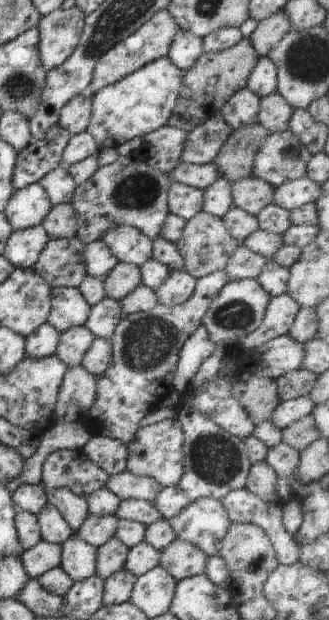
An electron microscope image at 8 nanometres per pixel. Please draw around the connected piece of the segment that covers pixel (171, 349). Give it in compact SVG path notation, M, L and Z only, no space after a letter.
M225 270L196 279L193 296L172 309L158 304L154 309L123 317L113 333L110 367L96 379L96 397L82 417L82 425L93 436L106 436L125 444L133 440L141 428L140 421L153 409L161 407L160 400L173 391L173 379L179 353L187 339L202 325L212 300L230 283Z

